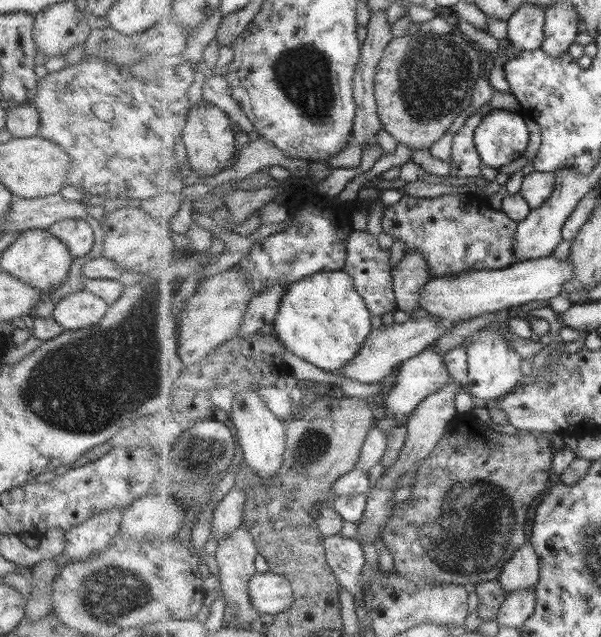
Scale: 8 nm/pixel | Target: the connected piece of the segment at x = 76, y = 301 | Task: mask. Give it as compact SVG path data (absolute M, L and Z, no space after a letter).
M81 289L58 300L51 317L64 330L74 331L94 327L102 320L107 307L100 297Z

